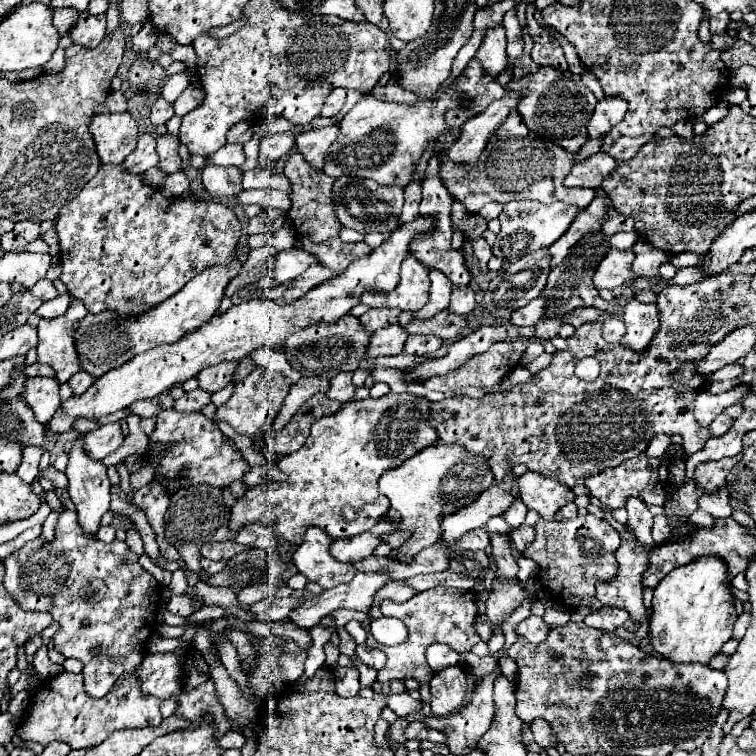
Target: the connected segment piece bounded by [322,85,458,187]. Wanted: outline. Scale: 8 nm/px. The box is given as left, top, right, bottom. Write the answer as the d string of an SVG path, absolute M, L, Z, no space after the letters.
M452 85L440 93L438 101L422 99L416 107L398 105L398 103L386 103L374 95L364 95L352 111L348 111L340 121L340 135L330 145L326 153L326 165L322 171L330 175L332 179L338 179L342 175L350 177L362 177L362 179L374 179L380 185L398 185L406 187L412 181L412 169L418 163L426 143L432 137L440 137L448 131L448 125L444 121L444 113L450 107L456 107L458 101L454 99Z

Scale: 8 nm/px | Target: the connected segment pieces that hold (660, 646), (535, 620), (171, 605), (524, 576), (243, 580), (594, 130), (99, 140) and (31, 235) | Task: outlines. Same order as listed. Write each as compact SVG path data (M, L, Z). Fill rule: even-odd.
M700 557L694 563L670 571L654 589L650 615L650 645L672 663L710 663L732 637L736 623L734 597L728 587L726 565L716 557Z
M530 615L528 619L524 619L520 625L518 625L518 635L526 637L530 643L542 643L548 635L548 627L546 623L542 621L542 617L536 617L536 615Z
M174 595L174 597L168 601L166 609L172 611L172 613L176 613L176 615L182 615L182 617L194 613L194 605L192 605L192 601L190 601L188 597L184 597L184 595Z
M520 557L518 559L518 565L520 565L520 571L518 571L518 579L524 583L524 581L528 581L528 577L538 569L538 565L536 565L536 561L532 561L532 559L526 559L526 557Z
M248 549L244 553L238 553L232 557L226 567L212 575L206 583L214 587L230 587L230 589L242 589L256 583L268 583L266 579L266 563L270 561L268 551L264 549Z
M604 97L598 101L592 119L588 121L588 137L598 139L610 133L614 125L618 125L626 115L626 101L620 97Z
M130 113L94 115L90 135L96 143L100 161L120 165L136 149L138 127Z
M20 221L20 223L14 225L14 231L18 235L22 235L26 241L36 241L40 237L40 223L32 223L32 221L24 223L24 221Z

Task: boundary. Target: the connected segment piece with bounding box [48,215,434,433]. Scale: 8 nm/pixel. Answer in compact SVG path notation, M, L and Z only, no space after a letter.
M418 215L412 223L400 225L380 247L372 249L368 257L354 259L342 275L338 275L338 277L326 281L322 287L306 293L306 297L302 297L302 301L294 301L290 305L276 305L268 299L254 297L250 301L242 301L240 305L234 305L224 315L210 319L210 323L204 323L200 329L186 333L180 341L176 341L172 345L164 343L164 345L158 345L146 353L132 357L126 365L112 369L104 377L96 379L94 385L86 393L72 395L70 399L62 401L60 409L56 411L52 421L48 423L48 429L52 433L66 433L66 431L74 429L74 421L78 417L96 419L96 417L116 413L120 409L130 407L134 401L152 399L152 397L168 391L172 385L194 377L196 373L200 373L200 369L204 369L208 365L216 365L222 361L238 361L258 347L274 349L276 345L282 345L288 335L292 335L312 323L338 321L338 317L346 315L356 305L356 299L362 293L366 293L366 291L390 293L400 281L400 263L410 253L410 243L416 239L416 235L422 235L424 231L428 233L430 229L434 229L434 221L428 221L428 217Z

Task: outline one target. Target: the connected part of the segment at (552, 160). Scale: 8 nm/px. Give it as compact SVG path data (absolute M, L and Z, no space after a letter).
M516 109L508 113L508 119L490 135L478 163L474 167L462 167L444 159L440 163L440 177L446 189L450 189L452 197L462 201L470 213L478 213L488 201L508 203L522 199L536 199L542 203L564 201L572 203L578 209L586 209L590 201L596 197L594 189L572 187L566 189L562 179L568 175L570 167L576 163L574 155L568 155L564 149L558 149L554 143L540 143L540 137L532 133L522 117L518 117Z

